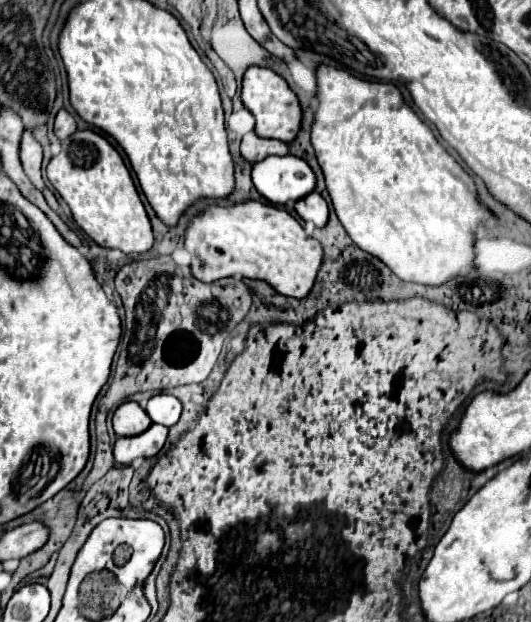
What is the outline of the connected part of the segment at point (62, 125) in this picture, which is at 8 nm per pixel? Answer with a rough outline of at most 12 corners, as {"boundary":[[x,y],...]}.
{"boundary":[[58,110],[54,134],[60,140],[76,132],[72,114]]}

